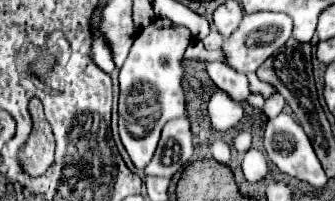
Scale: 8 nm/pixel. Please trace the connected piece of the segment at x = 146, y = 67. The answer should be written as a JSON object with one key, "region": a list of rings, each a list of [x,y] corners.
{"region":[[[157,20],[137,34],[131,52],[119,72],[119,136],[131,162],[139,170],[143,170],[151,162],[165,122],[185,114],[181,60],[189,42],[191,32],[185,26],[165,24],[163,20]]]}

